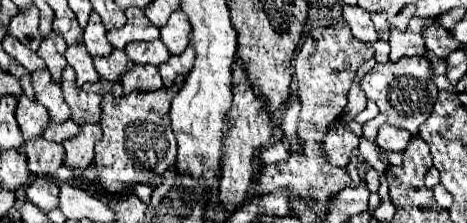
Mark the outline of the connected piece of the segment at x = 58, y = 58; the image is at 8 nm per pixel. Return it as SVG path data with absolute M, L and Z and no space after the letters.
M50 33L48 37L44 37L44 41L38 47L38 55L46 61L48 71L54 75L54 81L60 81L60 73L66 65L64 51L66 51L66 41L58 33Z

